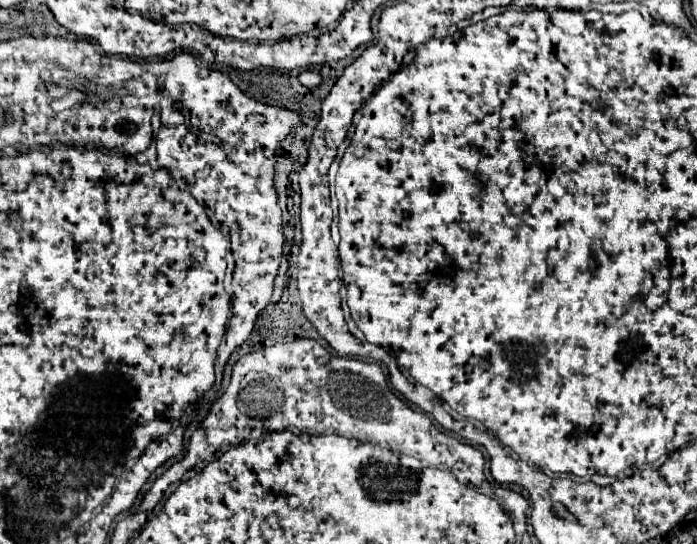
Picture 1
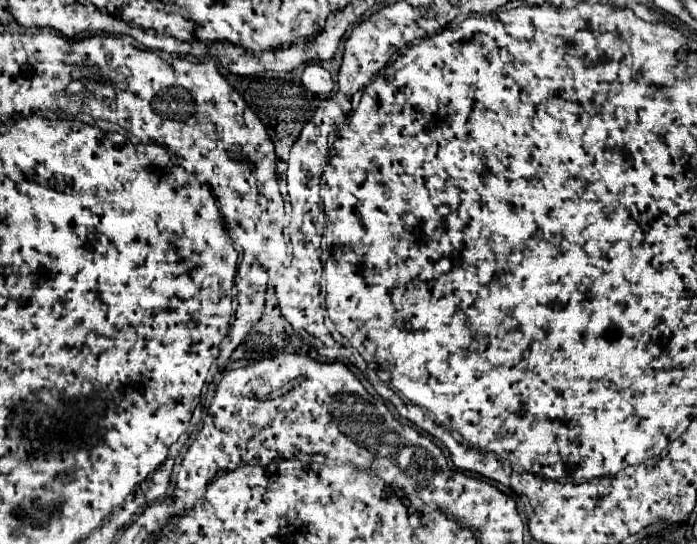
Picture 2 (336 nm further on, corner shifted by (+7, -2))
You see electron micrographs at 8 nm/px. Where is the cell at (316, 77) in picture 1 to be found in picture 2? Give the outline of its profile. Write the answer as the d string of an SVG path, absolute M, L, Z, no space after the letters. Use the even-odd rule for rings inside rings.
M316 63L306 65L302 73L302 83L312 93L330 93L334 87L330 73L322 65L316 65Z

